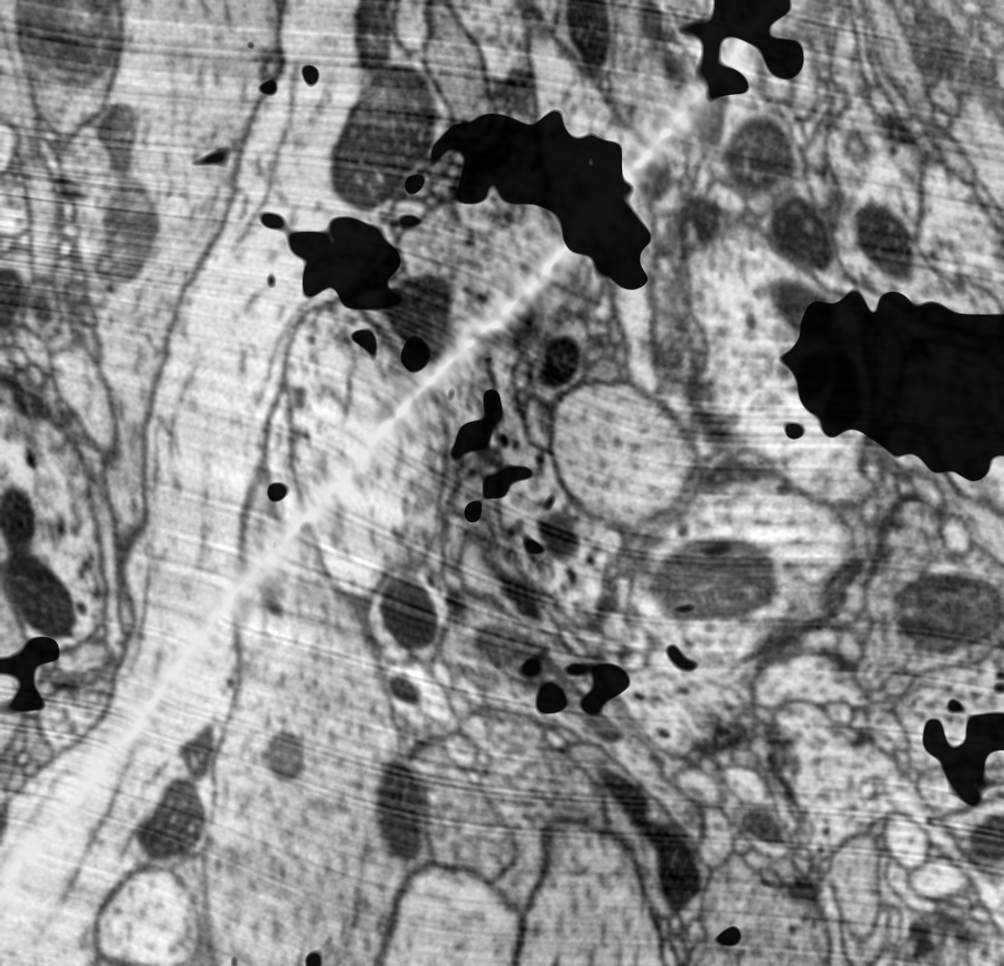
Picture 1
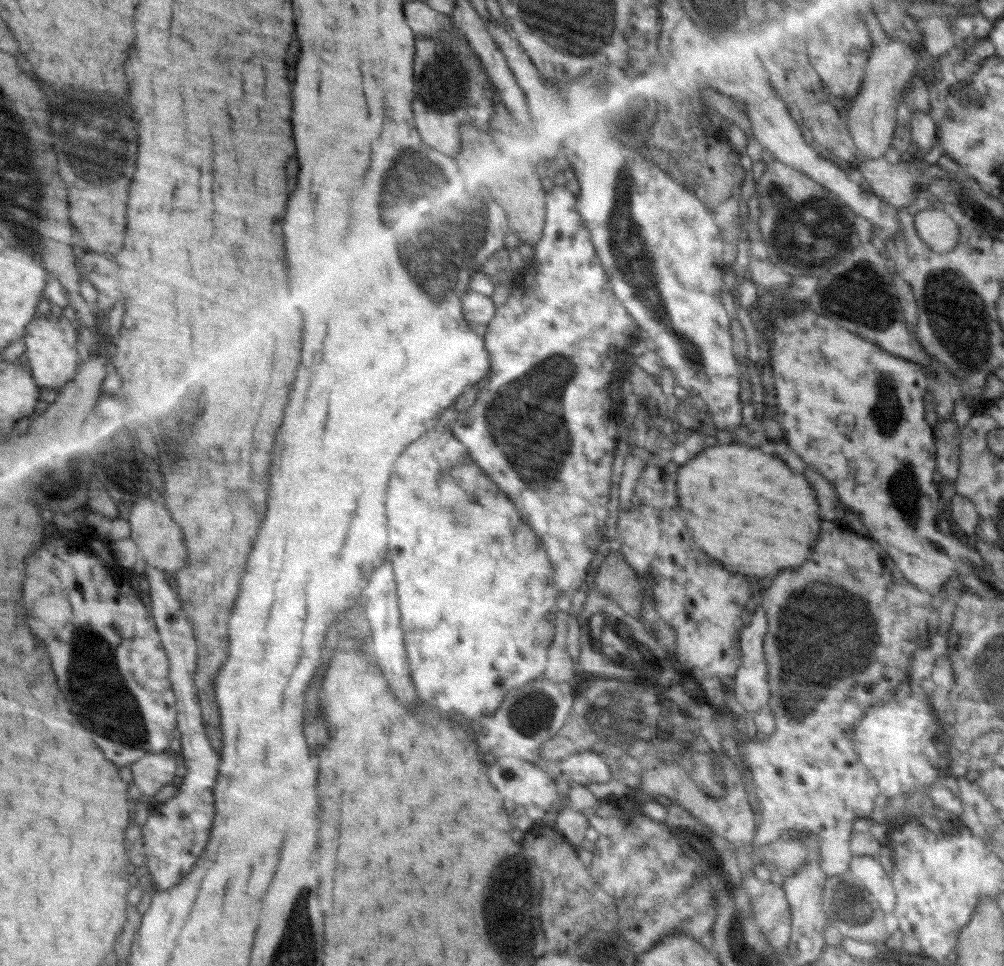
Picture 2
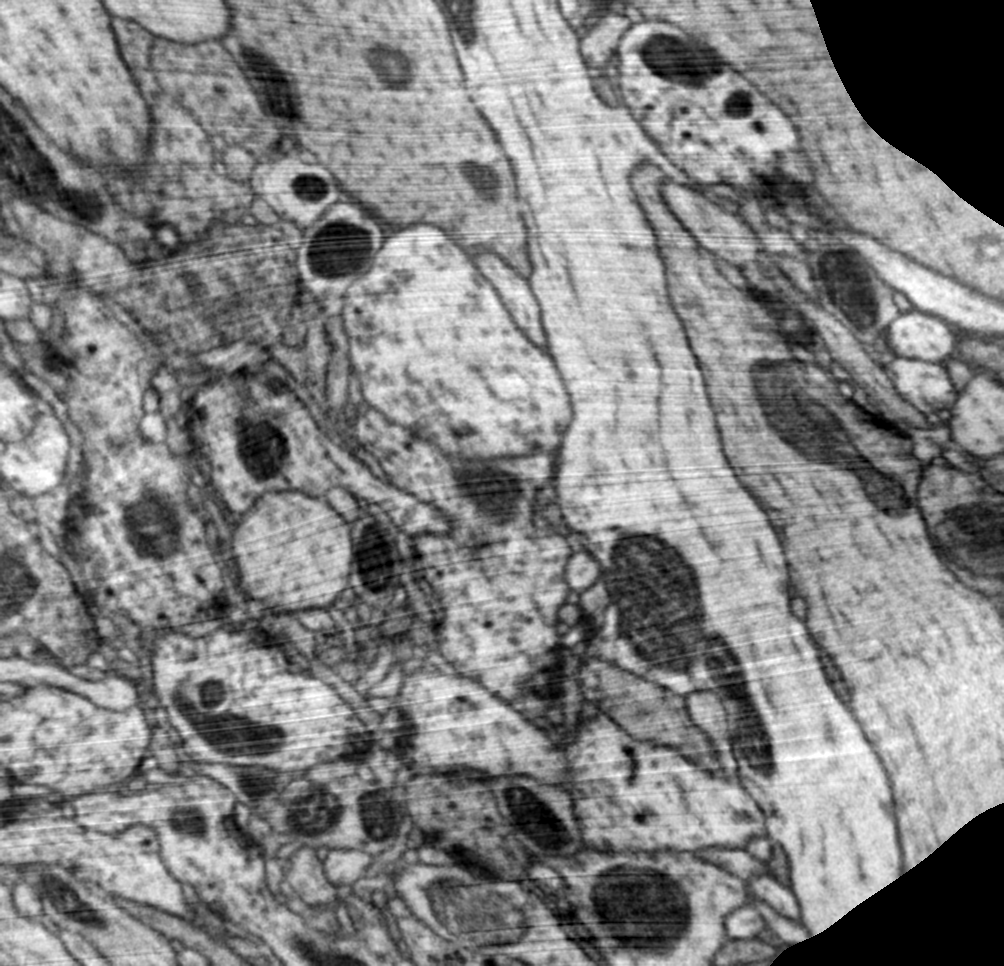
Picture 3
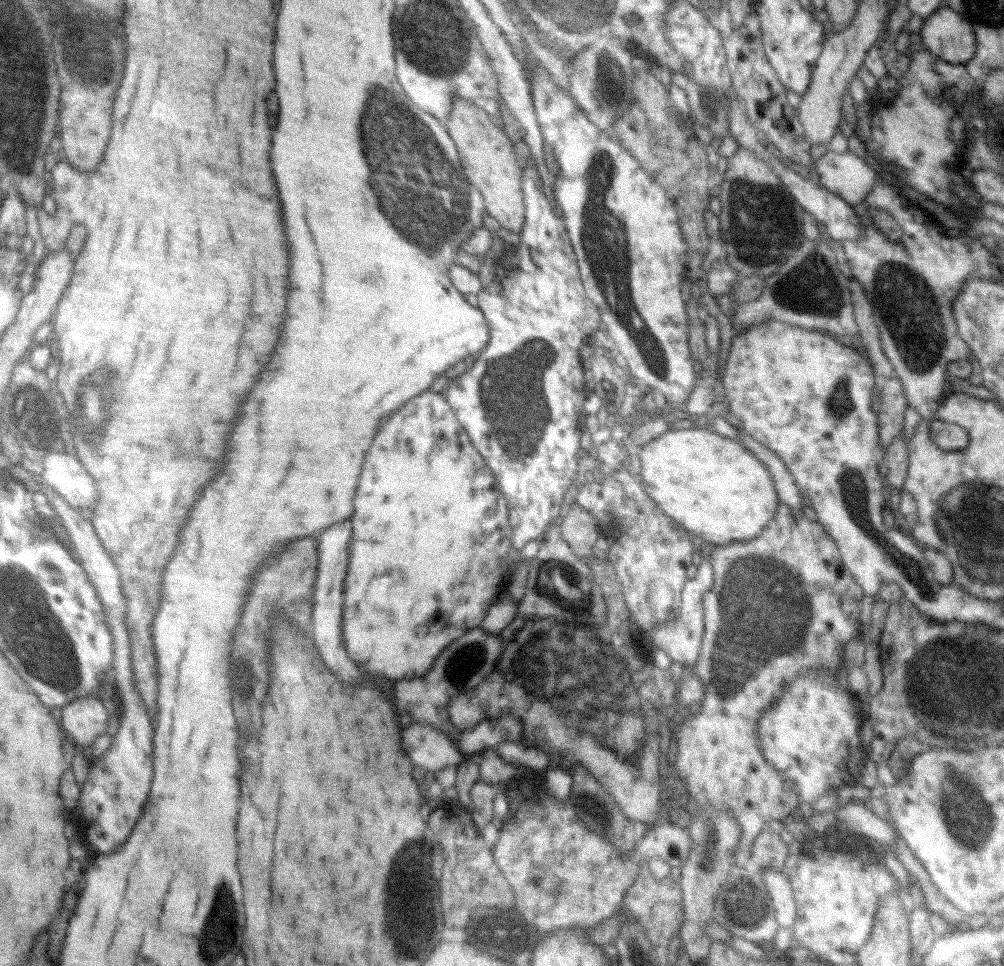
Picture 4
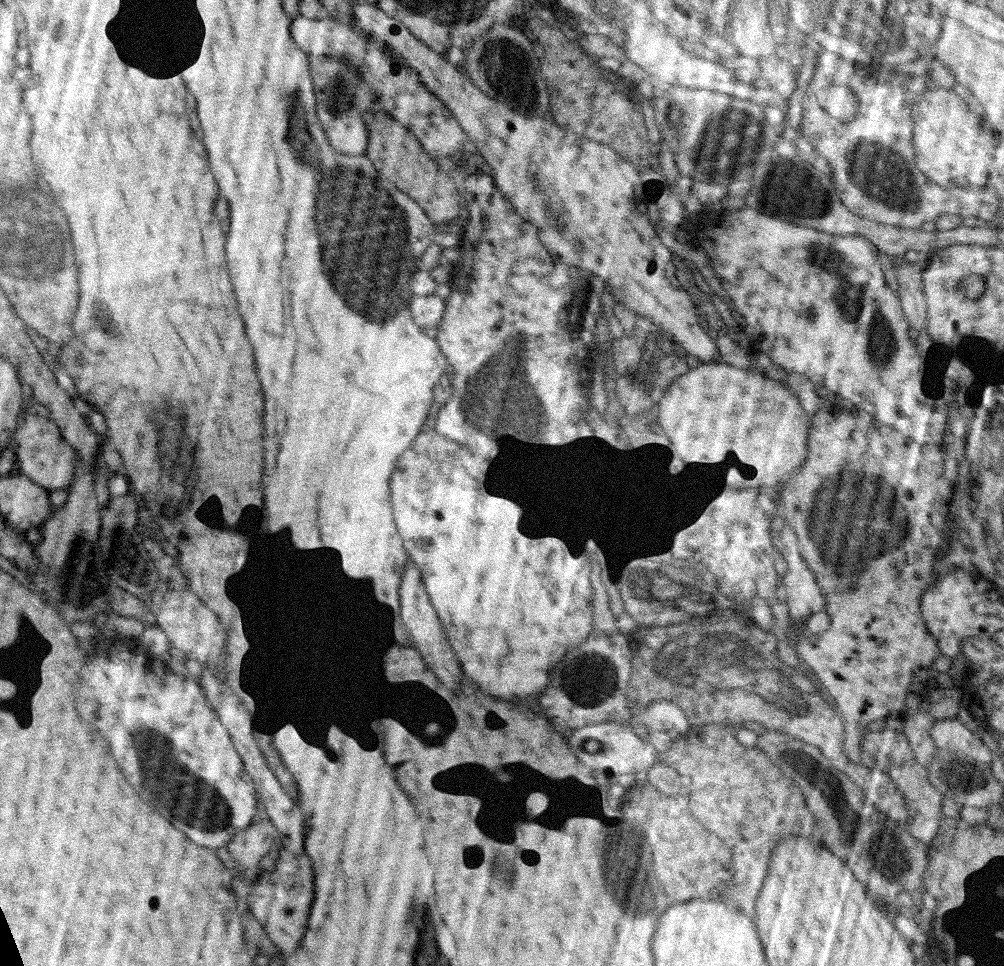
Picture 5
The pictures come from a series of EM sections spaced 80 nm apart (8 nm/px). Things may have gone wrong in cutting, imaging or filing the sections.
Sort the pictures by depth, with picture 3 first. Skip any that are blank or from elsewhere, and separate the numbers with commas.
3, 1, 5, 2, 4

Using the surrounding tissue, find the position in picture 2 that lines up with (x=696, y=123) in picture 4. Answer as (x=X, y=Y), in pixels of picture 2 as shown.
(x=727, y=127)

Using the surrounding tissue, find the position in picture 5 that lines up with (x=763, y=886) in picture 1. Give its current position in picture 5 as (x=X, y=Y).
(x=994, y=840)

